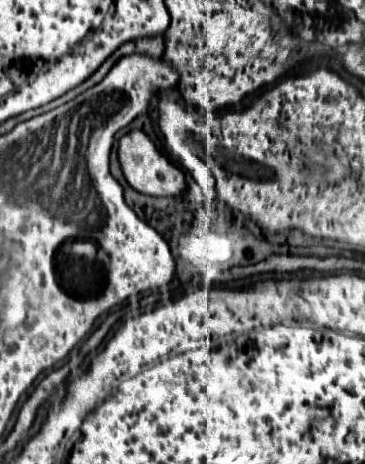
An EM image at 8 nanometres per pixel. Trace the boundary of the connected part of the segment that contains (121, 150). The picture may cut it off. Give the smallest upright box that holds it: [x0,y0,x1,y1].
[118,130,186,196]

